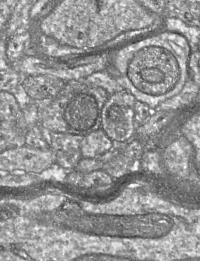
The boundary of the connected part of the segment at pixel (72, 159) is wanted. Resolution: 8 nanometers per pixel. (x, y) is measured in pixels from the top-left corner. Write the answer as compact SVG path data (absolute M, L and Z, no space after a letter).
M41 127L42 135L49 148L55 153L56 163L68 171L75 170L81 154L82 135L60 133Z

